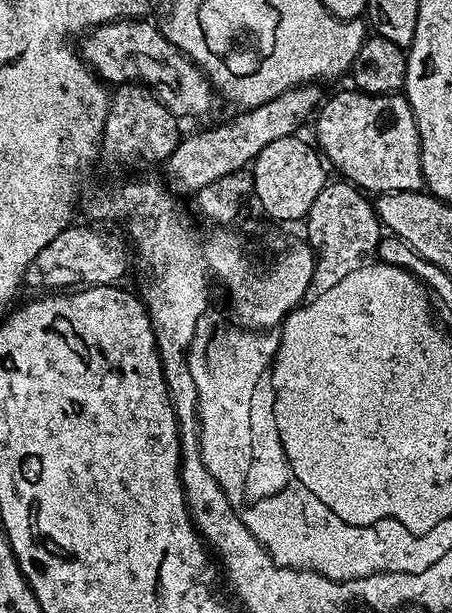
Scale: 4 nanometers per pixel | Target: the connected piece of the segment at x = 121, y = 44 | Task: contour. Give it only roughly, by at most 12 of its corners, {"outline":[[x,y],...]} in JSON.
{"outline":[[144,17],[101,23],[79,54],[105,84],[143,83],[181,121],[212,82]]}

